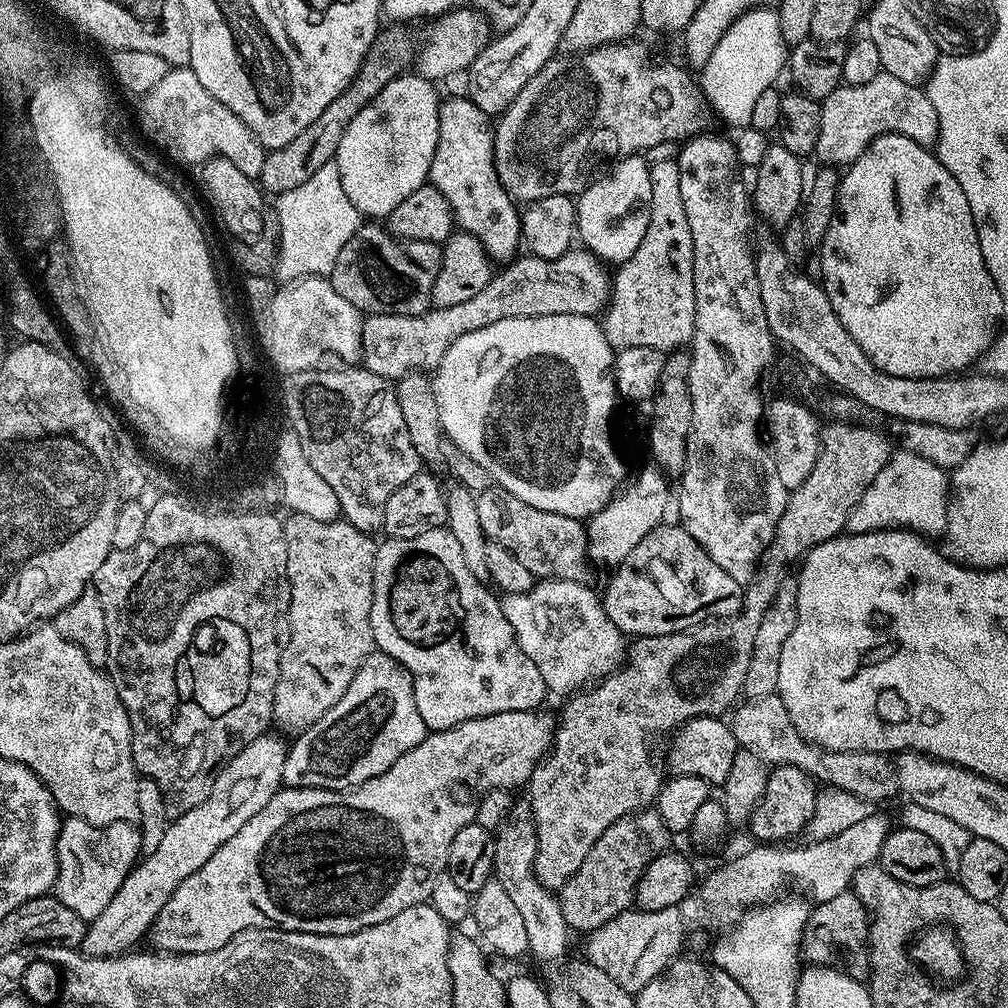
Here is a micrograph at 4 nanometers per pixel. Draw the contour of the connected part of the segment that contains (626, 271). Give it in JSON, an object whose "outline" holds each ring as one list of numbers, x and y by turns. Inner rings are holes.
{"outline":[[675,159,660,160,654,162,650,170,652,200,646,235,638,250,617,267,609,306,602,316,606,338,616,350,632,348,632,340,616,340,616,332,624,332,624,336,628,336,628,332,632,332,632,336,636,336,636,332,656,332,656,344,640,344,640,340,636,340,636,347,661,352,673,351,688,340,686,320,684,324,679,304,690,300,682,290,695,289,693,270,686,268,688,250,693,250,693,235,682,202,679,163],[660,336,664,336,664,340,660,340]]}

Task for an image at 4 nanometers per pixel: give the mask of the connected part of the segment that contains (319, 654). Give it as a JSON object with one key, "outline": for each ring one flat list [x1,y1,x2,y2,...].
{"outline":[[289,515,283,521,286,538,286,562,290,582,288,609,288,640,280,659,280,673,274,686,272,719,275,727,289,728,299,734,326,710,330,710,346,694,354,674,374,651,370,610,372,609,372,579,376,561,377,541,369,533,359,532,353,524,340,521,318,521,302,515]]}

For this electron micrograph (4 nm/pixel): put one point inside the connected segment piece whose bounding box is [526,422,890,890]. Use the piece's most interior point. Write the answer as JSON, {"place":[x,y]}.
{"place":[600,767]}

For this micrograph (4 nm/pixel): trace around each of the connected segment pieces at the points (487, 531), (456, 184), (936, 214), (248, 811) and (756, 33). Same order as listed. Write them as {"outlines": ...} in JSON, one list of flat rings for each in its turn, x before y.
{"outlines":[[[499,486,487,488,479,493,476,505,478,506,478,522,482,522,482,530,489,541,501,544,510,553,526,566,536,578,555,578,558,580,583,581,587,574,589,564,588,534,581,521,570,518,566,514,554,514,550,510,538,510,538,506,526,506,522,498,514,498,510,490]],[[467,95,452,96,449,100,447,97,440,106,438,146,434,150,434,162,428,171,428,178,432,187,444,195,446,202,450,202,455,227,461,232,474,234,494,262,511,262,517,259,522,248,521,209,514,203,512,195,500,185,494,160,495,138,494,124,487,112,483,112]],[[886,134,877,138,853,164,847,165,846,171,840,177,836,217,832,219,818,251,821,276,819,279,824,285,824,292,830,298,830,306,834,306,834,314,838,314,850,338,854,338,854,342,862,346,870,362,874,362,874,366,878,366,886,374,898,378,934,380,963,373,971,369,968,368,971,364,973,367,979,361,998,335,1000,319,1005,315,1002,310,1002,298,998,294,994,278,990,278,990,270,986,270,982,246,978,242,978,230,974,226,974,214,970,214,970,202,966,202,966,194,962,194,962,186,958,186,954,174,950,174,950,170,942,166,935,151,929,150,925,145,898,134]],[[265,734,254,738,250,746,246,746,223,768,222,773,215,779,214,787,210,792,210,797,202,802,201,806,196,806,193,810,188,810,186,814,175,817,164,830,162,841,157,850,147,853,135,868,129,872,127,878,123,880,122,886,115,892,114,898,106,906,106,910,89,921,87,932,84,935,80,950,85,956,92,959,111,959,129,951,143,935,144,937,151,931,153,922,156,921,162,908,173,896,174,892,195,870,201,869,213,857,214,851,218,847,225,845,274,794,280,791,284,784,284,763,288,757,290,747,289,741,284,741,280,736]],[[771,7,752,8,722,34,714,54,702,65,704,84,702,92,708,98,712,110,722,116,732,127,739,130,749,127,750,114,761,96,762,90,773,87,776,79,786,68,786,45,782,38,779,18]]]}

